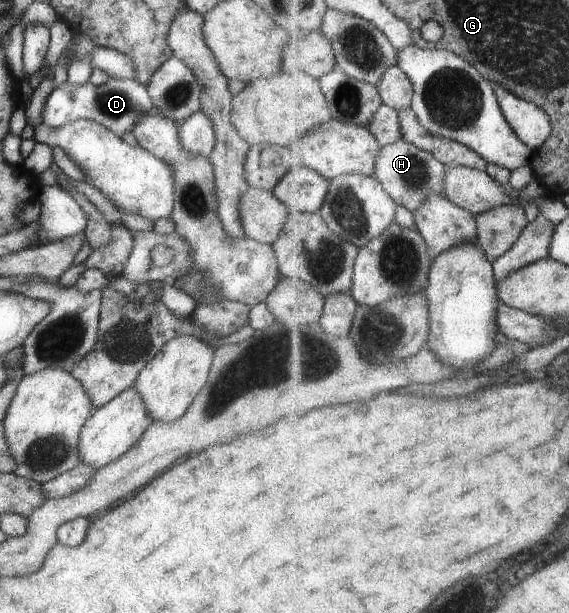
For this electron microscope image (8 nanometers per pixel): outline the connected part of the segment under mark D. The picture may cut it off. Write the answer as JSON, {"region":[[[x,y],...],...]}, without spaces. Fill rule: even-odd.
{"region":[[[109,77],[105,83],[96,86],[89,81],[85,84],[76,85],[65,80],[45,97],[40,122],[51,128],[57,128],[66,122],[87,119],[102,124],[117,136],[121,136],[123,132],[131,130],[133,123],[136,123],[137,116],[145,113],[160,115],[158,109],[153,106],[145,86],[133,78]]]}

